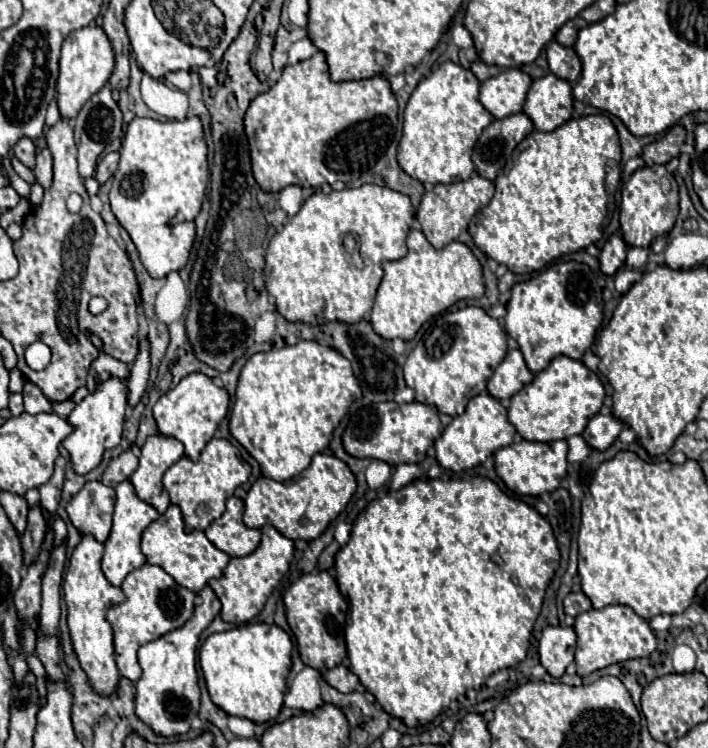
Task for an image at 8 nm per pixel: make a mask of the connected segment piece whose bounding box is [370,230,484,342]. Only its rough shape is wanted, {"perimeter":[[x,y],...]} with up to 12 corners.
{"perimeter":[[410,230],[384,264],[370,316],[408,342],[434,314],[484,296],[466,244]]}

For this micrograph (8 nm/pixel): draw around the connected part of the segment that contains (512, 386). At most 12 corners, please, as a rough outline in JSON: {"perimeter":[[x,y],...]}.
{"perimeter":[[520,350],[506,358],[488,380],[488,392],[512,398],[532,382]]}

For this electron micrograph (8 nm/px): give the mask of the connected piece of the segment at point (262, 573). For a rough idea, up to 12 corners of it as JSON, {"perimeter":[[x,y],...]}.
{"perimeter":[[262,526],[260,546],[208,582],[222,620],[250,622],[288,572],[294,542]]}

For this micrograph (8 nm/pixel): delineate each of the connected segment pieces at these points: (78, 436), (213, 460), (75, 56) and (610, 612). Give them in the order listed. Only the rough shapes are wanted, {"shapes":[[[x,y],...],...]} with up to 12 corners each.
{"shapes":[[[100,382],[68,416],[76,474],[120,444],[128,386]],[[226,438],[164,474],[186,530],[206,530],[250,464]],[[90,24],[62,44],[58,106],[74,118],[112,76],[112,42]],[[622,604],[578,614],[580,676],[650,656],[656,634]]]}

